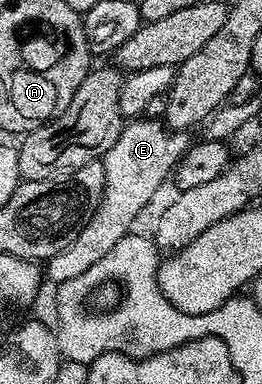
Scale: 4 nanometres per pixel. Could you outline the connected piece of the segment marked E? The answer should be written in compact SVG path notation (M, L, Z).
M148 116L122 125L119 140L115 140L115 144L111 144L111 148L103 159L105 187L99 208L93 213L91 220L87 220L87 228L83 228L83 232L79 232L79 236L75 236L75 240L71 244L67 244L67 248L63 248L63 252L59 252L54 258L48 259L44 263L43 270L48 281L50 278L50 283L56 284L63 280L71 280L74 276L83 276L83 272L87 272L87 268L99 264L99 260L103 260L103 256L107 256L107 252L111 252L111 248L115 248L115 244L119 244L119 240L123 240L123 236L131 233L134 229L133 221L144 212L145 205L156 196L157 189L165 182L165 177L168 174L170 177L176 171L181 159L185 157L185 151L190 149L189 137L190 135L185 132L170 132L160 121Z

